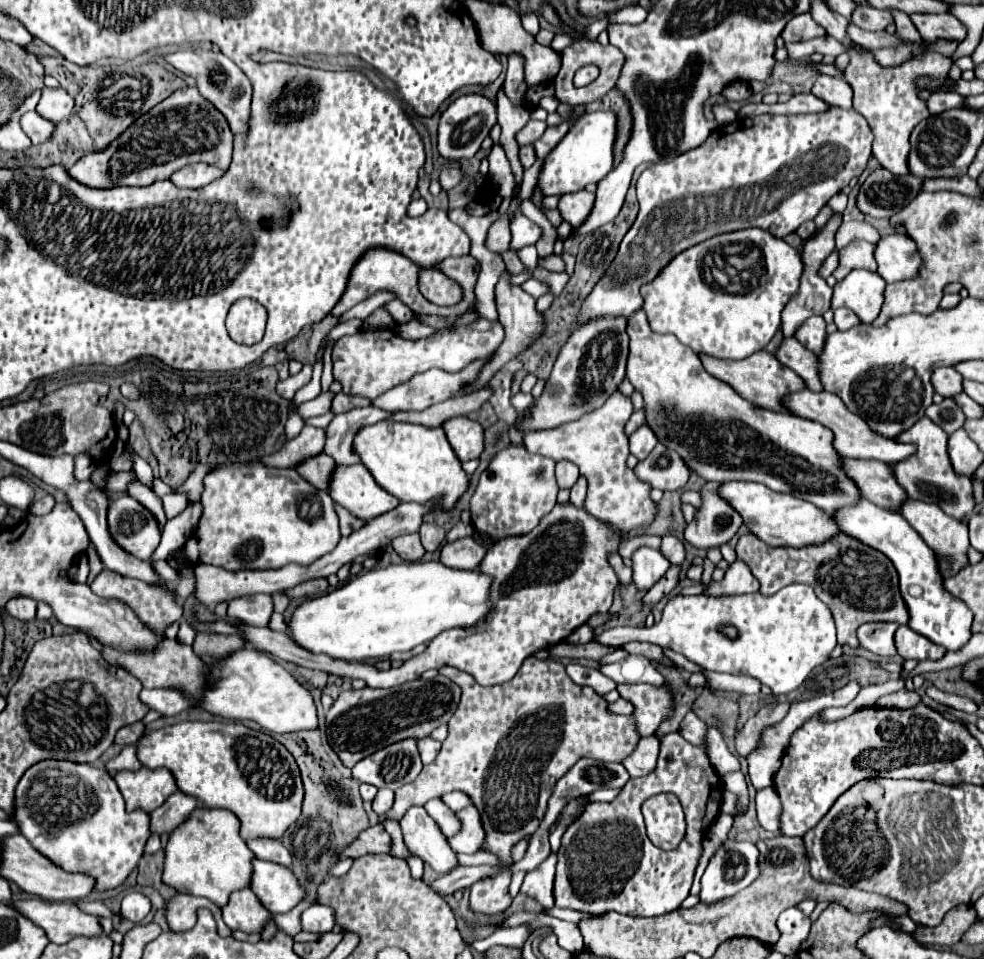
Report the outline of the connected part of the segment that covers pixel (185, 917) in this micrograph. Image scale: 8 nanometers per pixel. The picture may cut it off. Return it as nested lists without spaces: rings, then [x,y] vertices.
[[[175,893],[167,903],[165,903],[165,917],[167,917],[167,925],[171,931],[181,933],[181,929],[193,929],[195,927],[195,911],[199,907],[207,907],[215,921],[217,921],[217,933],[221,937],[229,937],[231,929],[223,923],[221,917],[221,909],[217,905],[213,905],[209,899],[203,897],[193,897],[193,895],[185,895],[185,893]]]

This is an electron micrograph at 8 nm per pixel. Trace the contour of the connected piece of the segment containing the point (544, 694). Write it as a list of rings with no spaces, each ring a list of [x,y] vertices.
[[[529,657],[509,683],[491,687],[479,685],[473,675],[457,671],[455,667],[441,667],[439,673],[453,679],[463,689],[461,703],[447,723],[449,735],[443,741],[437,759],[431,765],[425,765],[413,783],[395,791],[393,807],[381,815],[379,821],[385,817],[399,821],[413,805],[423,805],[425,801],[455,789],[463,791],[473,799],[473,805],[481,813],[487,831],[483,845],[497,853],[503,865],[511,863],[511,847],[531,831],[537,831],[541,819],[545,817],[545,803],[549,801],[549,795],[553,795],[557,779],[561,779],[561,775],[565,775],[565,771],[569,771],[577,759],[591,757],[601,761],[623,761],[629,753],[635,751],[641,739],[637,737],[633,715],[617,715],[609,711],[609,703],[603,699],[603,695],[589,687],[581,689],[581,685],[575,685],[565,673],[565,667],[555,659],[541,661],[537,657]]]

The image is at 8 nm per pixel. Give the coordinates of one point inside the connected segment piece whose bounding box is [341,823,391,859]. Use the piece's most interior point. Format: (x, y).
(375, 839)

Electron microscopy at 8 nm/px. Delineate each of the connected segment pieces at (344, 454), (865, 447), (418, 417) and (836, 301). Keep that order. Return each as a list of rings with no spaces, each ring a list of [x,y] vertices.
[[[363,407],[363,409],[353,409],[341,415],[335,415],[329,427],[325,429],[327,433],[327,443],[325,443],[325,453],[335,459],[339,465],[351,465],[359,463],[361,457],[353,451],[353,435],[361,431],[361,427],[373,425],[377,421],[383,421],[391,413],[381,411],[377,407]]]
[[[803,389],[803,391],[797,391],[797,393],[791,393],[789,397],[785,397],[783,401],[791,411],[793,415],[799,415],[799,417],[805,417],[805,419],[811,419],[811,421],[819,421],[821,425],[829,427],[833,433],[835,433],[835,449],[845,455],[845,457],[851,457],[851,459],[877,459],[877,461],[883,461],[887,465],[895,465],[899,461],[905,461],[909,459],[911,455],[915,455],[915,445],[913,443],[901,443],[897,441],[895,437],[885,437],[885,435],[877,435],[867,423],[865,419],[853,415],[845,403],[841,403],[841,399],[837,399],[837,395],[833,393],[827,393],[827,391],[821,391],[821,393],[813,393],[809,389]]]
[[[483,387],[471,395],[461,395],[461,397],[453,397],[441,403],[435,403],[431,407],[427,407],[425,411],[417,413],[417,411],[405,411],[405,413],[395,413],[389,417],[389,421],[403,421],[403,423],[417,423],[417,425],[425,425],[425,427],[441,427],[445,421],[459,417],[459,415],[469,415],[479,411],[493,395],[495,391],[491,387]]]
[[[853,269],[843,281],[839,281],[833,289],[831,309],[847,307],[857,313],[861,323],[871,323],[885,301],[885,279],[879,277],[879,273],[865,271],[865,269]]]

